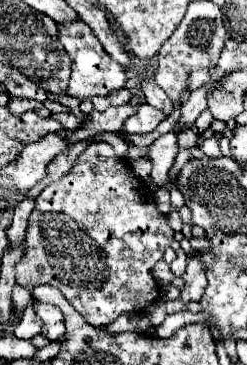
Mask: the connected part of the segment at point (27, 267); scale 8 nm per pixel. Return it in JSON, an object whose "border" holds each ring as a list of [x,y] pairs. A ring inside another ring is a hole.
{"border":[[[89,142],[87,148],[81,152],[81,156],[77,158],[77,162],[73,164],[73,168],[61,178],[53,182],[37,196],[35,200],[35,210],[29,216],[29,226],[27,226],[27,234],[25,234],[25,246],[27,246],[27,256],[17,264],[17,284],[33,290],[39,284],[51,284],[55,288],[59,288],[63,292],[63,296],[67,298],[67,302],[95,328],[107,326],[111,324],[115,318],[119,318],[121,314],[133,314],[133,312],[141,312],[147,310],[151,304],[155,304],[161,296],[159,286],[155,282],[155,278],[151,276],[151,268],[163,258],[165,248],[171,244],[175,230],[167,224],[167,216],[161,214],[155,206],[155,198],[153,192],[145,186],[145,182],[141,178],[137,178],[129,166],[127,160],[119,158],[113,150],[113,146],[109,146],[107,142]]]}

